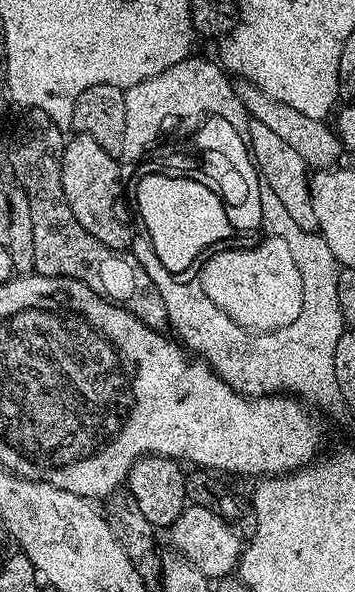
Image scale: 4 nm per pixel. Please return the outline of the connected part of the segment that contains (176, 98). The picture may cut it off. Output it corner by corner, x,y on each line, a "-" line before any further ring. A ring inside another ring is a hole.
197,56
185,58
180,64
172,64
172,68
129,87
125,95
126,123
124,124
124,148
121,152
123,159
141,160
148,144
152,142
152,132
158,130
158,124
162,122
164,116
178,112
176,108
208,106
216,112
226,114
228,120
240,126
240,130
246,130
248,125
246,109
240,104
231,79
226,79
225,72
216,63
209,62
206,58
197,58

